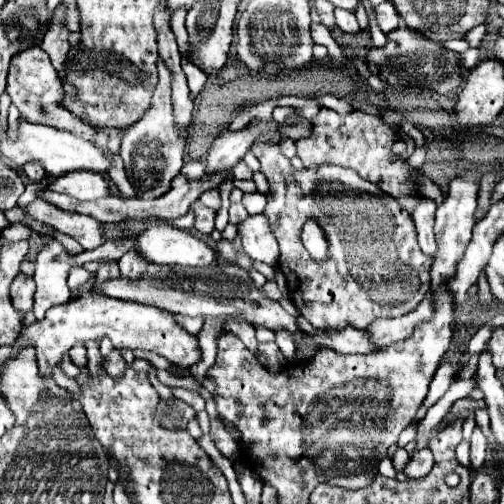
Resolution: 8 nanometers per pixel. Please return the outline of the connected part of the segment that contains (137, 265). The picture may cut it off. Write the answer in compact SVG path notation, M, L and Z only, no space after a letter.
M127 251L119 259L119 269L121 269L121 277L141 279L147 273L147 263L145 263L145 259L137 259L137 255L129 255L129 251Z

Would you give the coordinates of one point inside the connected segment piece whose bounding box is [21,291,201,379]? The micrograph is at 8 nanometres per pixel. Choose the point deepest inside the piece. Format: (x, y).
(89, 317)

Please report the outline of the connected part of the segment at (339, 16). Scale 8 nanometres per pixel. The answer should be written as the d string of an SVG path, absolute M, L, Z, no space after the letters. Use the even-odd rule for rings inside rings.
M335 9L335 23L345 33L357 33L359 31L359 23L357 23L355 15L351 11L345 11L345 9Z

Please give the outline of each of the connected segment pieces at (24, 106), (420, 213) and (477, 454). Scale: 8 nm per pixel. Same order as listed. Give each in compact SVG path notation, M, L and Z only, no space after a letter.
M39 45L13 55L9 65L9 75L7 75L7 93L11 97L11 103L19 109L23 119L29 123L53 125L59 129L73 129L73 125L79 121L75 115L71 115L61 107L61 99L65 91L61 87L55 67L51 65L49 55Z
M431 201L421 203L421 207L417 207L417 211L413 211L419 247L429 257L435 257L435 253L437 253L437 241L435 241L435 233L433 233L433 215L435 215L435 205Z
M477 427L471 435L471 467L479 469L487 459L487 439L481 431L481 427Z

